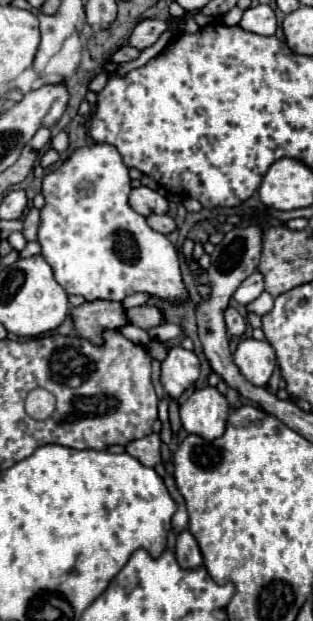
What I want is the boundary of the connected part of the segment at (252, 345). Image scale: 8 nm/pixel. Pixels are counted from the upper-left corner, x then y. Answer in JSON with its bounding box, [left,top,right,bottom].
[234,338,276,386]

